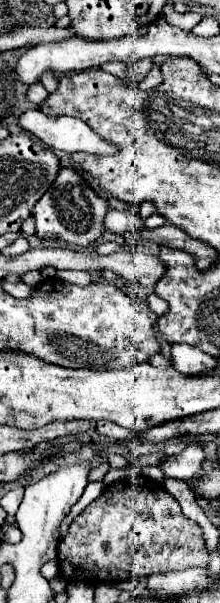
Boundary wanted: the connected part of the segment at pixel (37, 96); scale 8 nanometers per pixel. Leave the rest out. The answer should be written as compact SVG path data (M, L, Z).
M33 84L33 86L29 86L29 90L27 90L27 100L29 100L31 104L41 104L47 96L49 96L49 94L47 94L47 90L43 88L43 84Z

